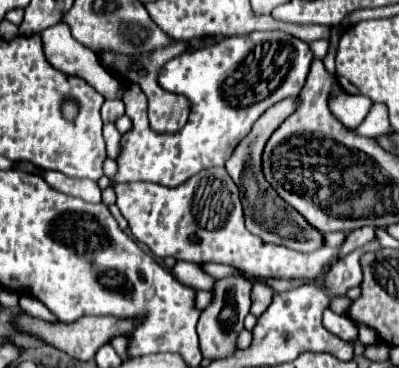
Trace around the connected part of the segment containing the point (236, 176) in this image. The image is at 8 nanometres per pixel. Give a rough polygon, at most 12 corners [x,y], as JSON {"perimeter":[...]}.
{"perimeter":[[277,102],[225,168],[239,186],[245,226],[271,244],[315,252],[323,234],[263,178],[261,152],[295,110]]}

